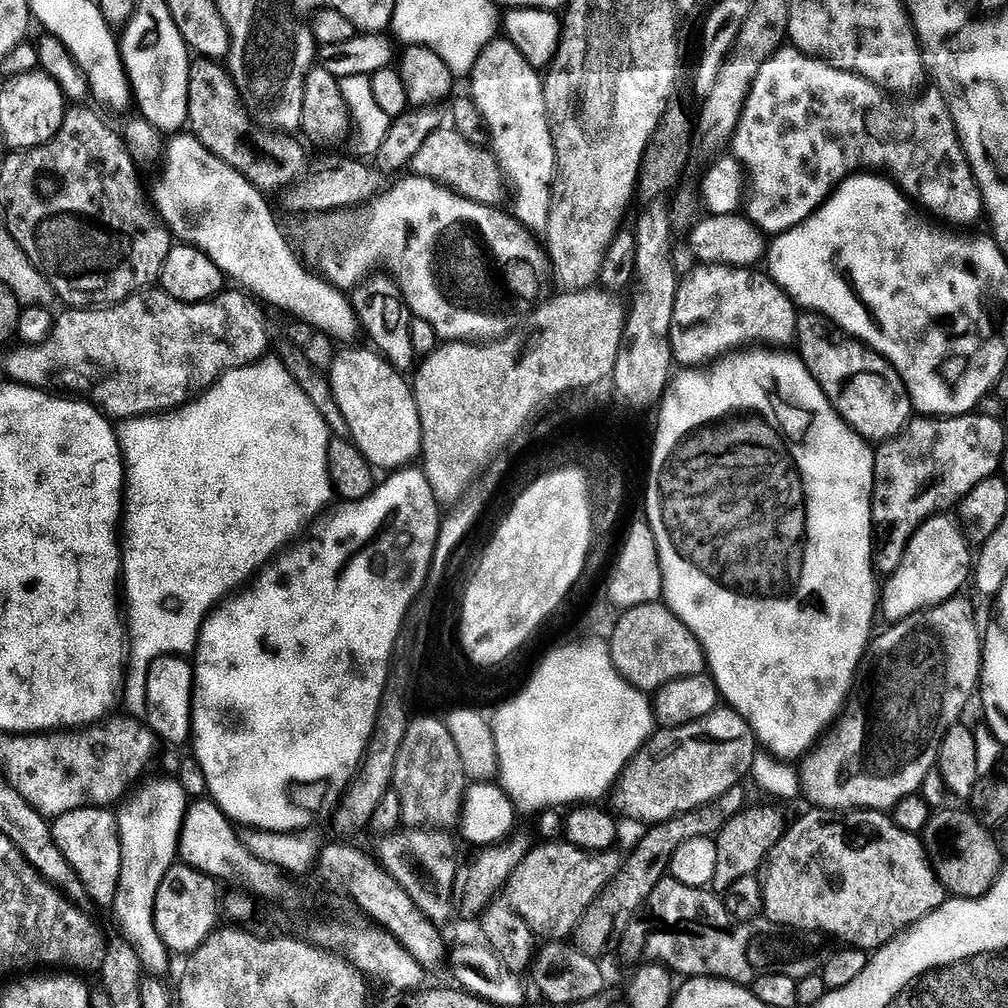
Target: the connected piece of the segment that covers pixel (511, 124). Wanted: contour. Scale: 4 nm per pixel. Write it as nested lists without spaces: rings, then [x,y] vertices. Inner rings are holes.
[[[495,38],[482,50],[470,80],[472,101],[485,121],[492,120],[488,128],[496,128],[496,138],[490,144],[495,159],[504,160],[503,175],[510,180],[520,180],[520,176],[528,176],[528,168],[536,168],[536,176],[548,180],[548,172],[557,172],[556,155],[541,73],[530,66],[516,44],[508,38]],[[516,164],[520,164],[520,168],[516,168]]]

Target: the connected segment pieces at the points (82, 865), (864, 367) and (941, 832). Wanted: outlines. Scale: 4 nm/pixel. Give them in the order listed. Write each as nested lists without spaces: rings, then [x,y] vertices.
[[[89,806],[55,817],[52,833],[62,854],[74,866],[78,878],[84,883],[87,899],[96,904],[110,906],[118,890],[119,871],[122,870],[122,846],[117,813],[108,808]]]
[[[809,311],[797,315],[794,344],[800,347],[800,359],[818,386],[822,386],[840,419],[845,420],[863,440],[893,440],[899,432],[904,431],[908,421],[913,419],[912,399],[908,397],[902,378],[892,369],[892,363],[868,345],[837,334],[833,325],[823,316]]]
[[[945,807],[932,815],[926,830],[922,833],[924,849],[928,851],[932,869],[936,871],[936,877],[940,879],[940,884],[949,897],[958,900],[981,900],[996,885],[996,880],[1000,877],[1000,869],[1005,867],[1006,860],[1000,857],[1000,844],[992,837],[995,835],[986,825],[981,824],[979,818],[972,815],[971,811],[959,812],[952,807]]]

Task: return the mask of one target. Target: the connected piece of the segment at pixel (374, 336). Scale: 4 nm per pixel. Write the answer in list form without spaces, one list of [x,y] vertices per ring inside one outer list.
[[[369,275],[361,280],[360,284],[350,292],[353,310],[357,314],[357,322],[362,329],[363,335],[370,336],[375,348],[396,371],[404,374],[406,370],[411,371],[416,364],[416,346],[412,340],[412,332],[408,329],[410,313],[404,303],[400,288],[391,275],[384,276]]]

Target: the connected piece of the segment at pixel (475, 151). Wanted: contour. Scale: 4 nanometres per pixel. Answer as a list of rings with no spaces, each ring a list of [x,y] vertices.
[[[450,126],[436,129],[426,139],[412,163],[413,173],[427,180],[443,184],[468,200],[489,206],[499,205],[504,194],[505,179],[492,174],[493,153],[481,145],[471,144]]]

